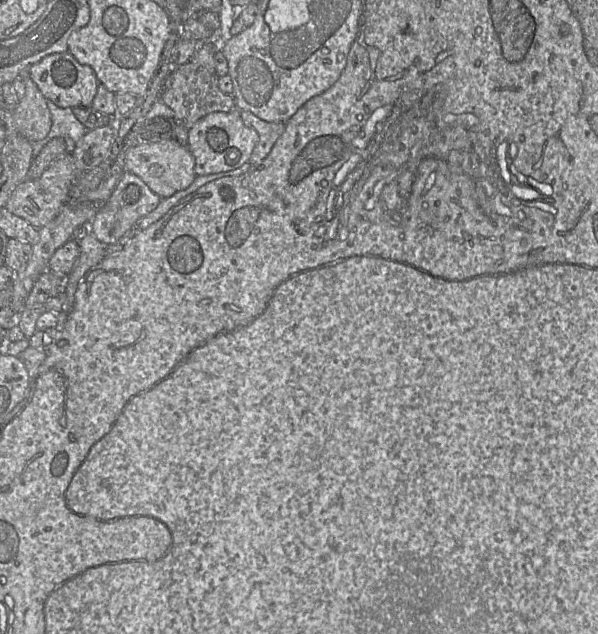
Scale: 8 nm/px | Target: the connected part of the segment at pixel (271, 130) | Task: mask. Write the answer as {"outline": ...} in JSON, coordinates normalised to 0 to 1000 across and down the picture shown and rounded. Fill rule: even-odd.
{"outline":[[[418,175],[401,177],[408,196],[425,202],[433,213],[433,221],[415,256],[431,259],[446,248],[463,219],[473,211],[478,197],[473,192],[445,192]]]}

